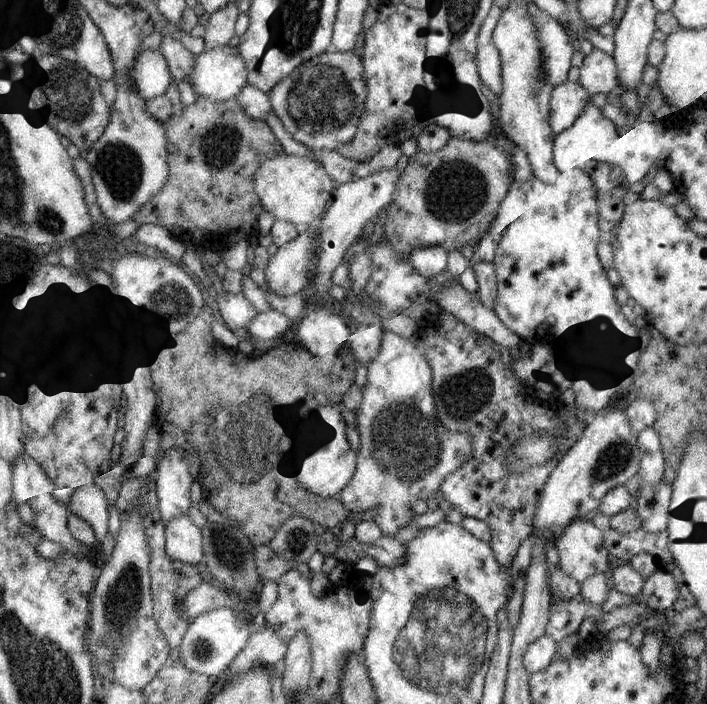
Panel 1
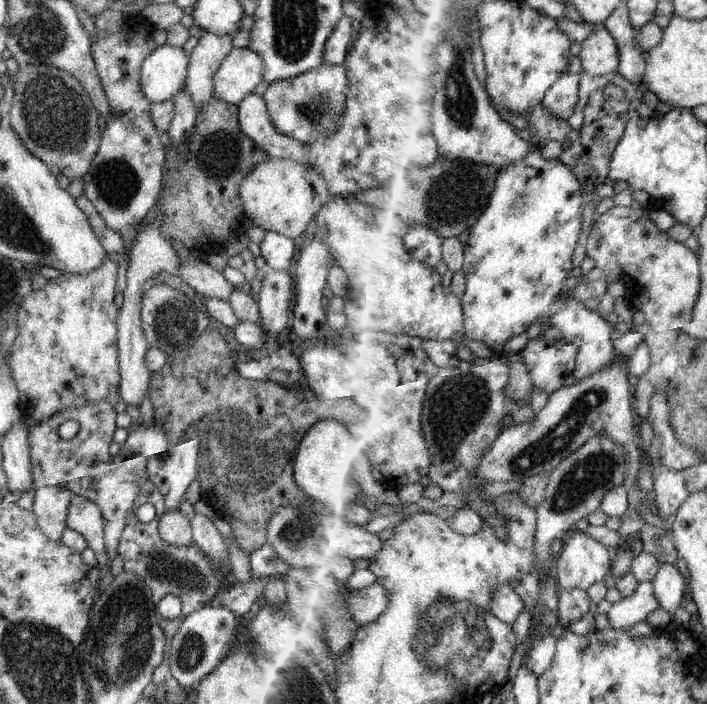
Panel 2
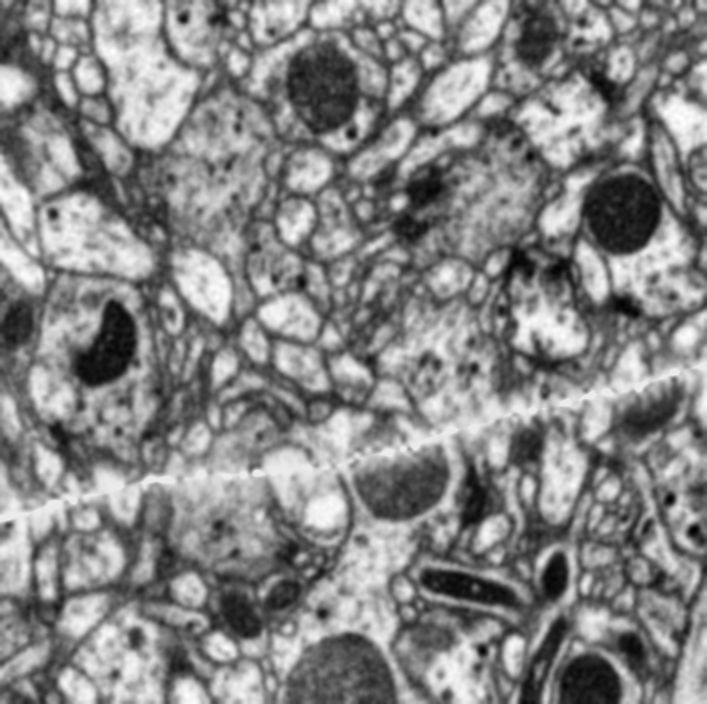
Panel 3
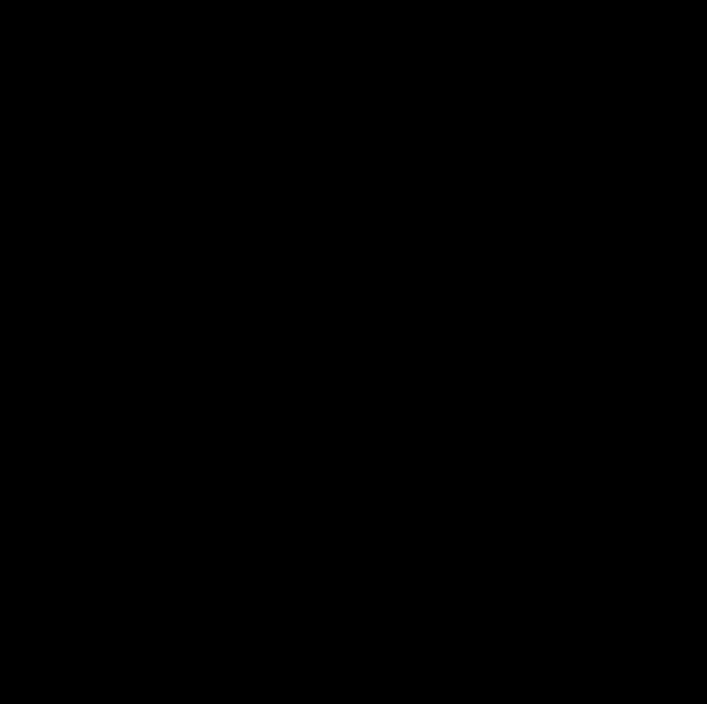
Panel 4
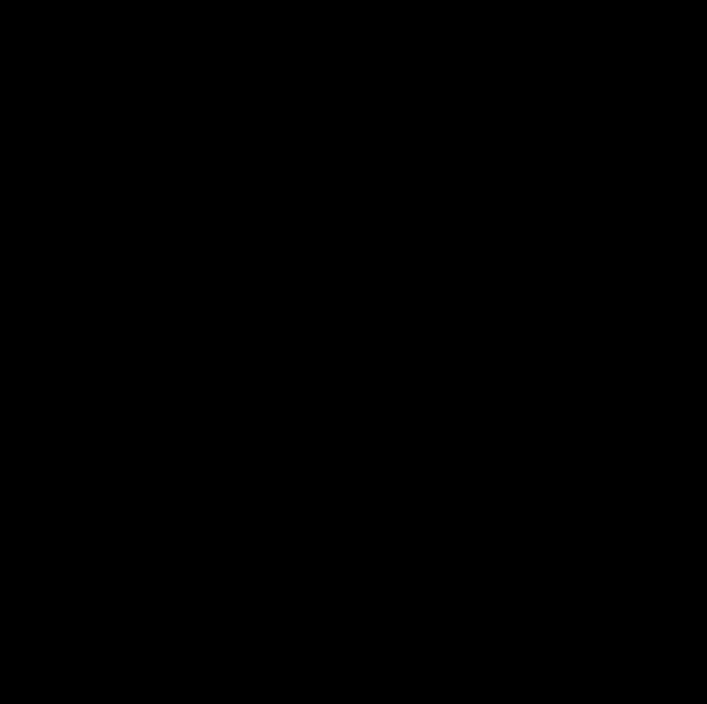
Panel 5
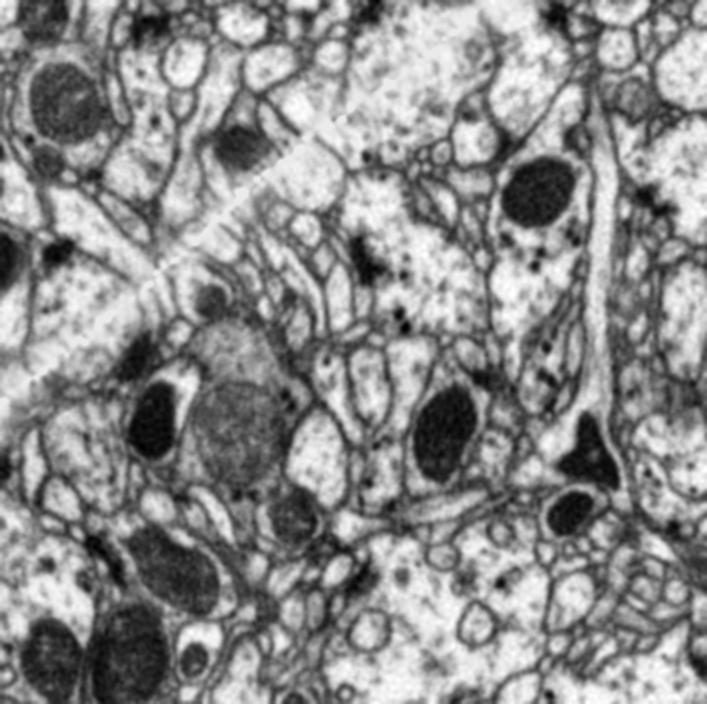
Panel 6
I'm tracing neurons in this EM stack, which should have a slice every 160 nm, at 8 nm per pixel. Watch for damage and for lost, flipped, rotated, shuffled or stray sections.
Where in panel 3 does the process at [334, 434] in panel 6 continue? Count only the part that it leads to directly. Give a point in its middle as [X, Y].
[308, 486]

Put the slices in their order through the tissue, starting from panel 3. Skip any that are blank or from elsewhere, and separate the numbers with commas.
3, 1, 2, 6

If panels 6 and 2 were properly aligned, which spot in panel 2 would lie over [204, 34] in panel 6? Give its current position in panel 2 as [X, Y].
[193, 39]

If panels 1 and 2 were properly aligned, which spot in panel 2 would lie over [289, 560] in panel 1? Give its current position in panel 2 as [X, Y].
[282, 566]

